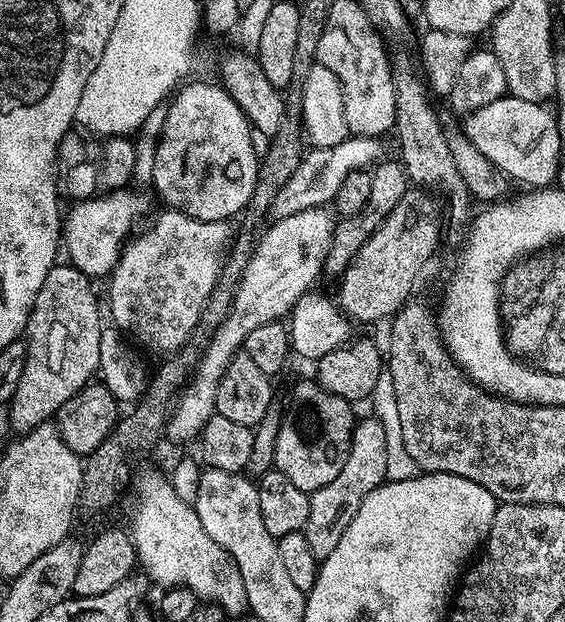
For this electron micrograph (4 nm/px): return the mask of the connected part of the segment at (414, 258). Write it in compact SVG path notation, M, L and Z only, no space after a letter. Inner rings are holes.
M415 192L402 195L398 207L394 207L394 211L390 211L390 215L386 215L384 222L372 232L370 239L362 243L339 278L340 308L356 323L380 321L399 313L413 296L416 276L431 259L439 241L440 229L424 214L423 207L416 205Z

